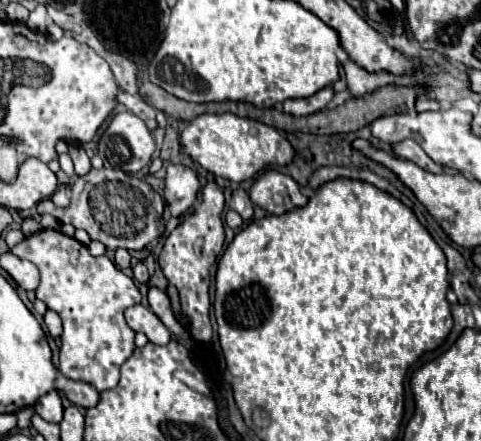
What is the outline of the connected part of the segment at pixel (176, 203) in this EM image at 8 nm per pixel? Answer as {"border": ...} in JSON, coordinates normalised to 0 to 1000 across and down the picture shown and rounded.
{"border":[[[380,372],[347,376],[339,458],[360,490],[376,490],[401,467],[414,426],[418,426],[418,417],[414,417],[405,390],[397,390]]]}

